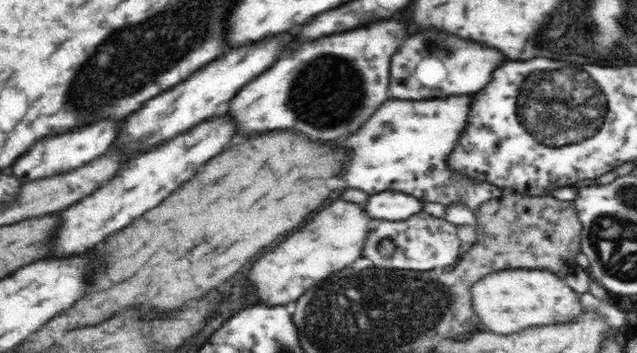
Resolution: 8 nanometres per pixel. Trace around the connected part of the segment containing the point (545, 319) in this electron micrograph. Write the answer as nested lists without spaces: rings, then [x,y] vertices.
[[[545,268],[501,270],[492,273],[495,278],[483,278],[475,290],[474,310],[489,331],[508,335],[520,330],[575,321],[585,312],[579,294],[571,290],[557,274]]]

